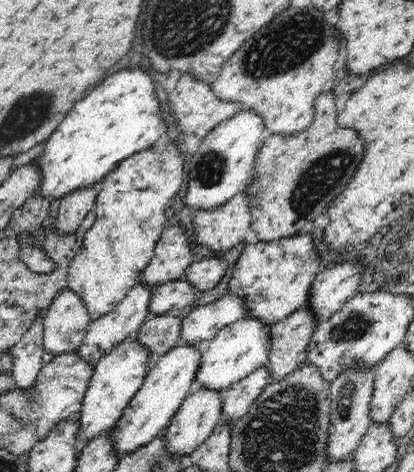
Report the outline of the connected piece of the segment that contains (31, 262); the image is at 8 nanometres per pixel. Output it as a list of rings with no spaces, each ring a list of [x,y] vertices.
[[[21,231],[18,235],[19,257],[27,268],[35,274],[51,274],[55,272],[55,260],[43,249],[43,245],[35,242],[35,235]]]

